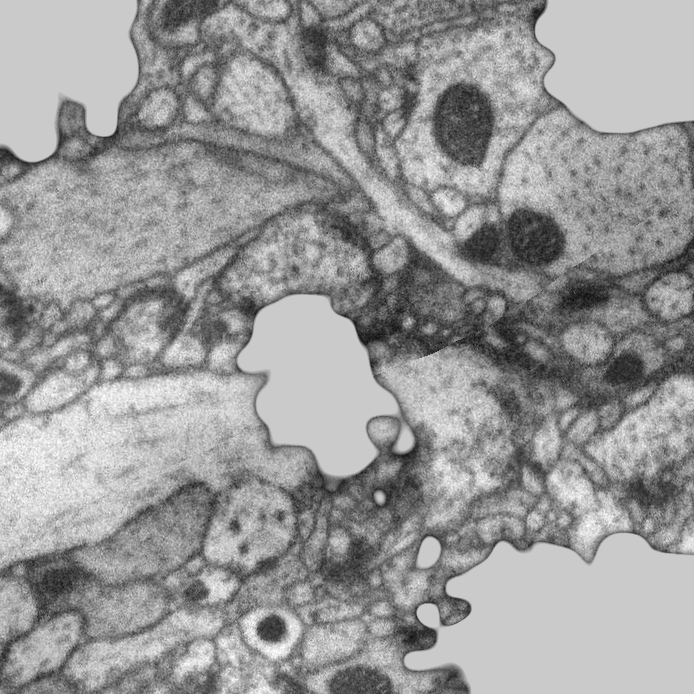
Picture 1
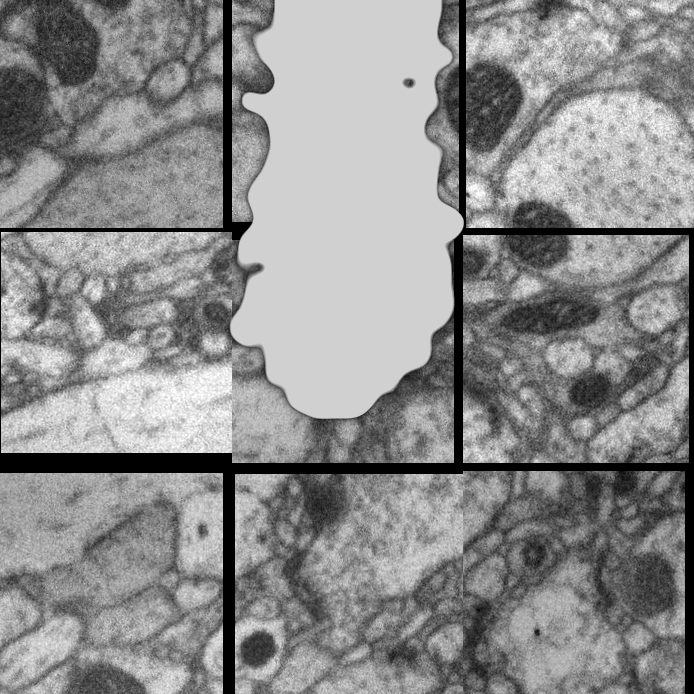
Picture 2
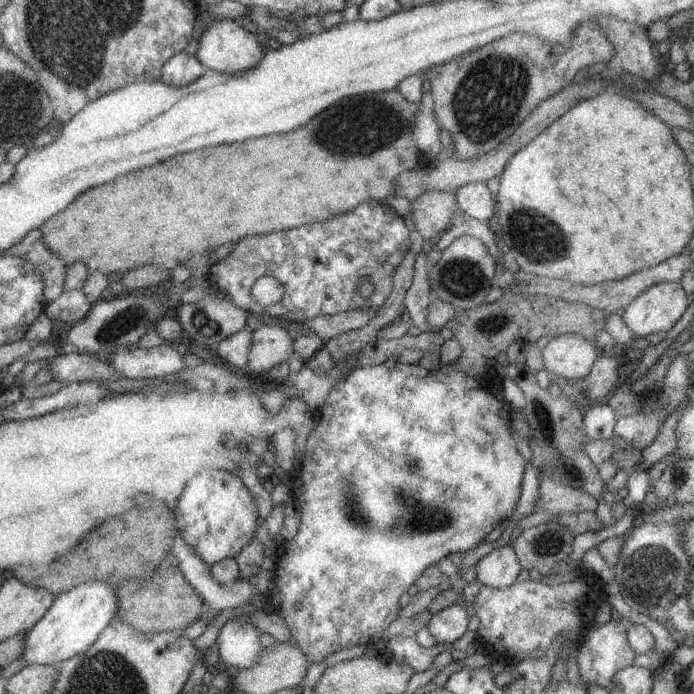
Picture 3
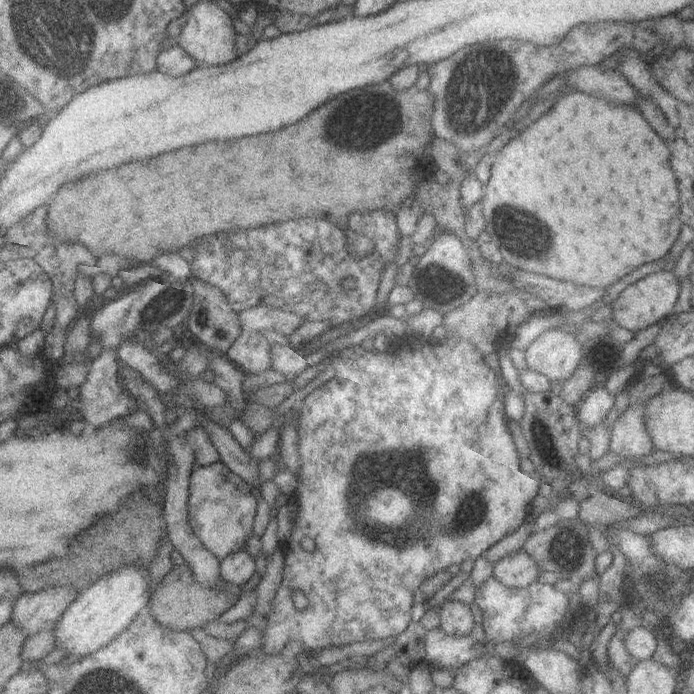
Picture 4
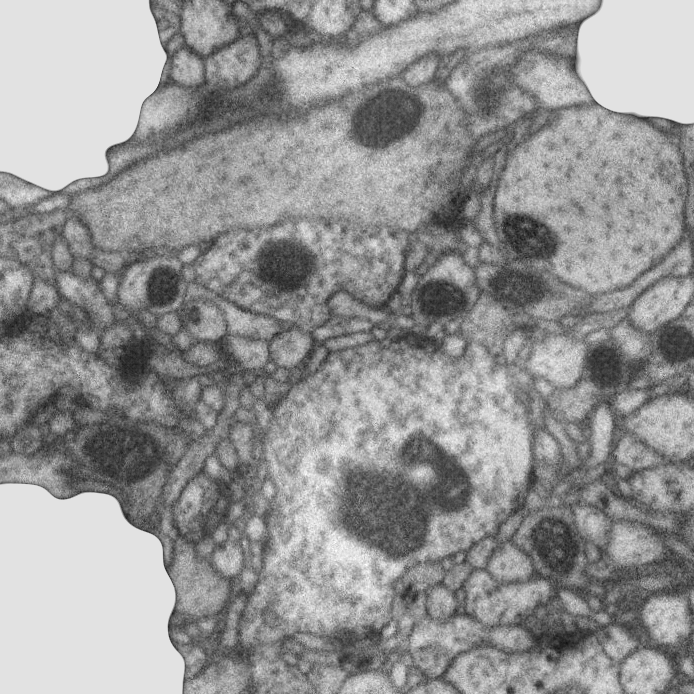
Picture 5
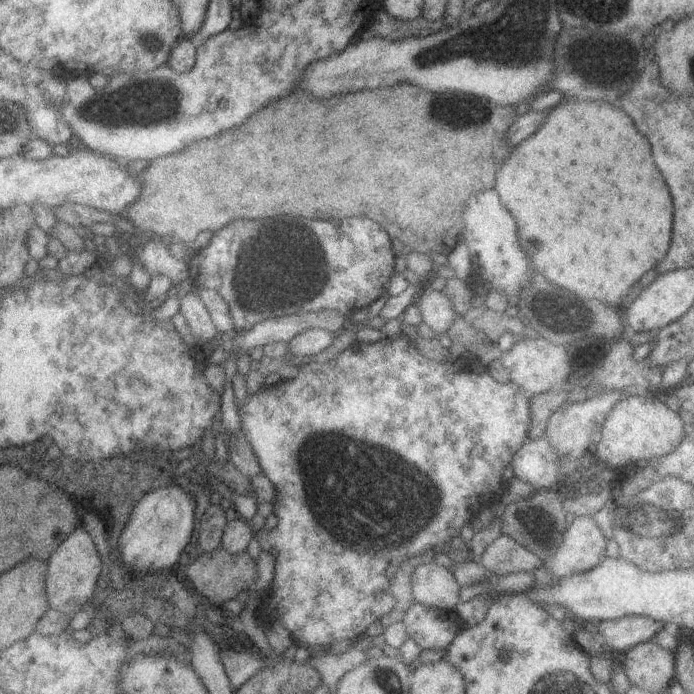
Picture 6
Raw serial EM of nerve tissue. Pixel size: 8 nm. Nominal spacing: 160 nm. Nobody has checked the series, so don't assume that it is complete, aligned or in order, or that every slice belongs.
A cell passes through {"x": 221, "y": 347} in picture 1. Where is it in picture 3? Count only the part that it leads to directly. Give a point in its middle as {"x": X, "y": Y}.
{"x": 270, "y": 345}

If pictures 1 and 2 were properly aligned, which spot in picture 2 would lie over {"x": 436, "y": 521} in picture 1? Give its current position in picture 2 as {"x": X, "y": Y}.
{"x": 427, "y": 538}

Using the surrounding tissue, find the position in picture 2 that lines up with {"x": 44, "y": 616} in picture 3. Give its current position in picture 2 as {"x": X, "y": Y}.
{"x": 35, "y": 626}

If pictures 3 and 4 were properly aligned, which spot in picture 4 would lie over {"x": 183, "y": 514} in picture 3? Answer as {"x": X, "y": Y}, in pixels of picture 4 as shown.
{"x": 194, "y": 518}

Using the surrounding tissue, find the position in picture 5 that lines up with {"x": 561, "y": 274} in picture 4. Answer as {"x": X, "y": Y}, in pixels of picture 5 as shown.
{"x": 572, "y": 278}

